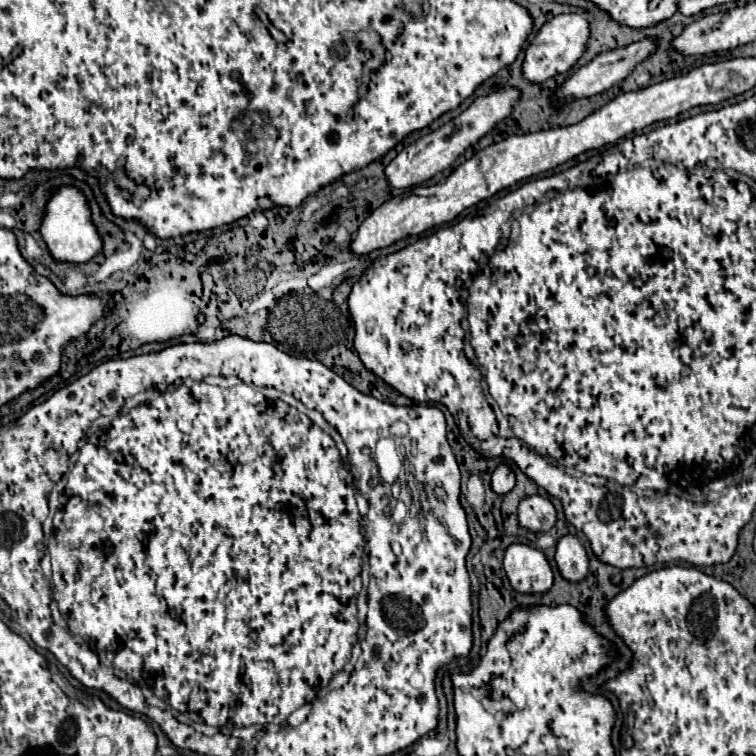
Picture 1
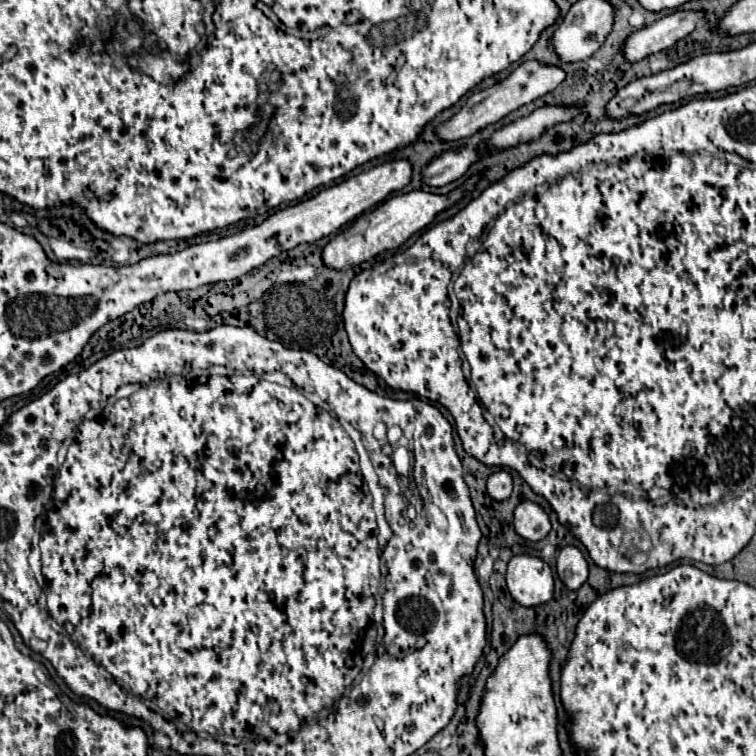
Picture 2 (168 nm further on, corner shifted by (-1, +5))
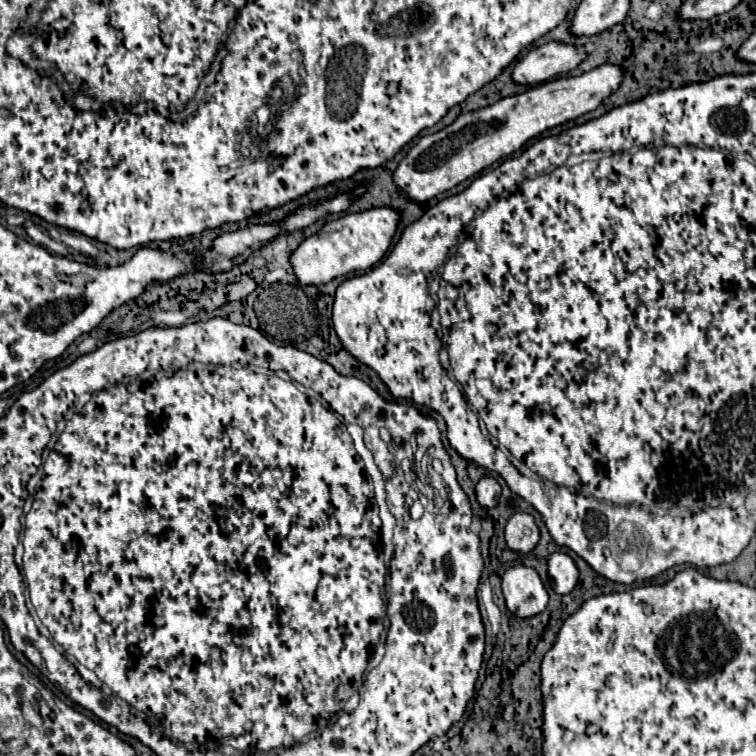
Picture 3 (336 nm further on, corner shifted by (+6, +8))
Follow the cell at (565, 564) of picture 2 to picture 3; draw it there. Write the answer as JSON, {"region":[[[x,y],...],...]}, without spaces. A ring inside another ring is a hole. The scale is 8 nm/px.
{"region":[[[554,552],[548,558],[548,574],[554,592],[568,594],[578,582],[578,568],[566,552]]]}

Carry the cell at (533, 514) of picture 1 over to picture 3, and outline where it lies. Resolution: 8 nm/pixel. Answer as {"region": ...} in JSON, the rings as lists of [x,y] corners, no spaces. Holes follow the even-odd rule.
{"region":[[[516,512],[506,524],[506,544],[516,552],[530,552],[540,540],[540,530],[534,518],[526,512]]]}

